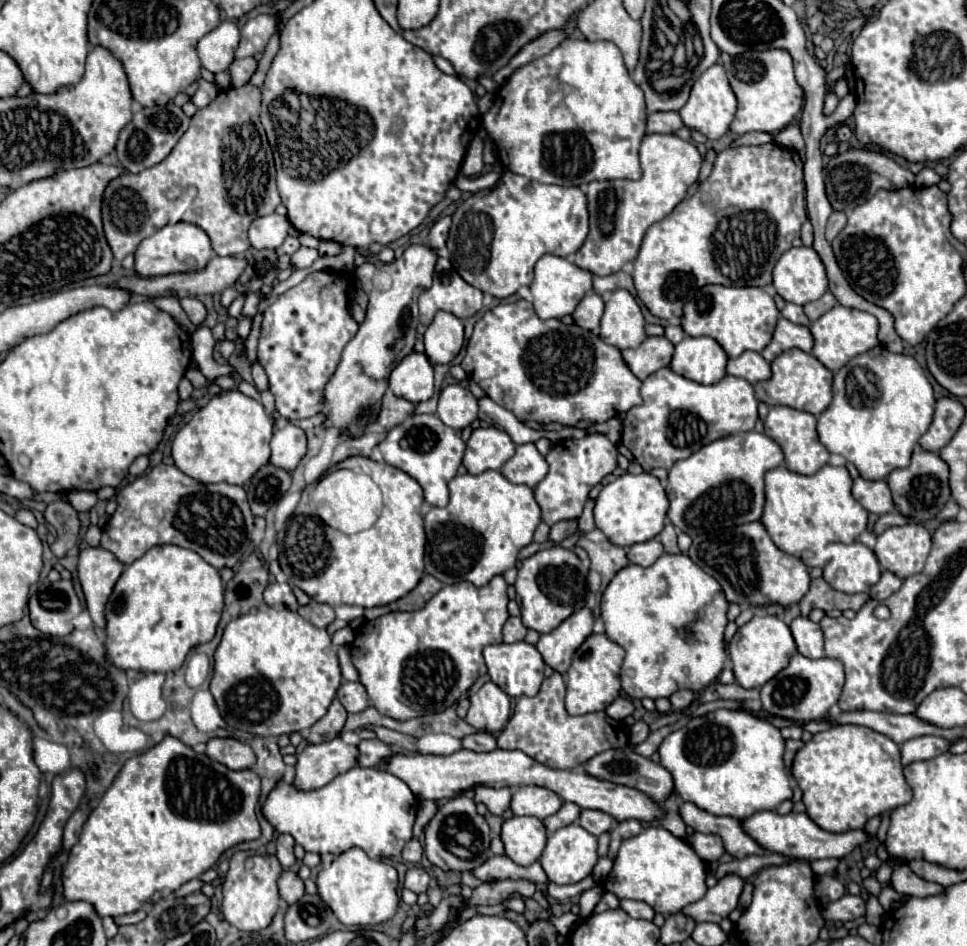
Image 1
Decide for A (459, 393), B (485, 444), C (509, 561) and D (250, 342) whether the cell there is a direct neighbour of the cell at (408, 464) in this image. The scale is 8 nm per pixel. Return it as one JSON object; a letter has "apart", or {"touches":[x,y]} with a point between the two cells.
{"A":{"touches":[446,424]},"B":{"touches":[464,453]},"C":{"touches":[449,494]},"D":"apart"}

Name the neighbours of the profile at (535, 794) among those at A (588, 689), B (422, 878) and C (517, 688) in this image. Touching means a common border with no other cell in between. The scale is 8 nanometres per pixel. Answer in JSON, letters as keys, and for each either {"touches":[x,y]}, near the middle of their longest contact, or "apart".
{"A":"apart","B":"apart","C":"apart"}

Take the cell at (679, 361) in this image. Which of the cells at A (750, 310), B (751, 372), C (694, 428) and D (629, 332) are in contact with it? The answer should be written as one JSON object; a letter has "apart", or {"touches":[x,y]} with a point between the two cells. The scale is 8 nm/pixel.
{"A":{"touches":[714,340]},"B":{"touches":[726,365]},"C":{"touches":[695,380]},"D":"apart"}

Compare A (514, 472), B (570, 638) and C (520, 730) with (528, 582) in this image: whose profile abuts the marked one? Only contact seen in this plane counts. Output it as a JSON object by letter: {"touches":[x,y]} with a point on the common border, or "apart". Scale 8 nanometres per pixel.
{"A":"apart","B":{"touches":[562,621]},"C":"apart"}

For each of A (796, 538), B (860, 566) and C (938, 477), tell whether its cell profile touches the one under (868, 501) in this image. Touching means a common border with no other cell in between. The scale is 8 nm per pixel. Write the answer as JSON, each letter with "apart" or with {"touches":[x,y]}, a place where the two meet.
{"A":{"touches":[857,500]},"B":"apart","C":{"touches":[891,494]}}

